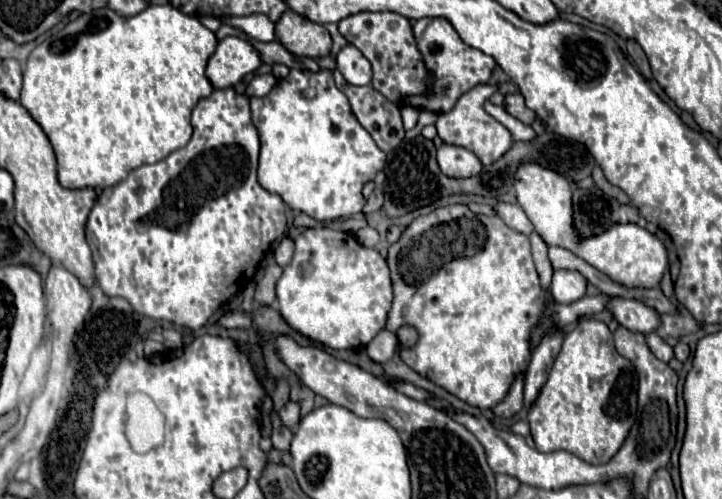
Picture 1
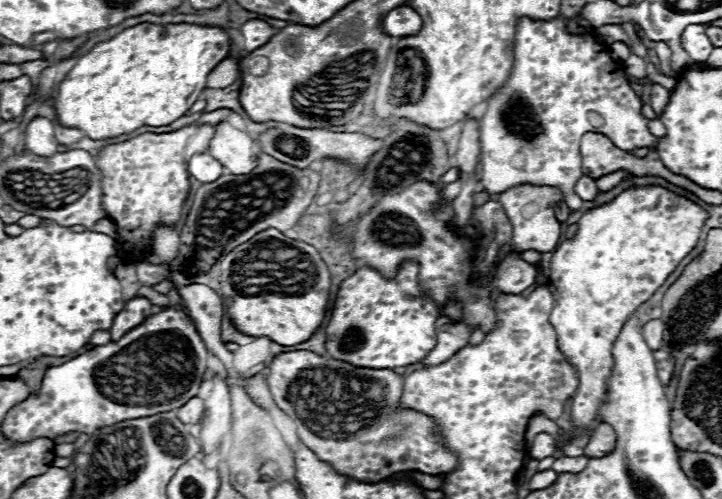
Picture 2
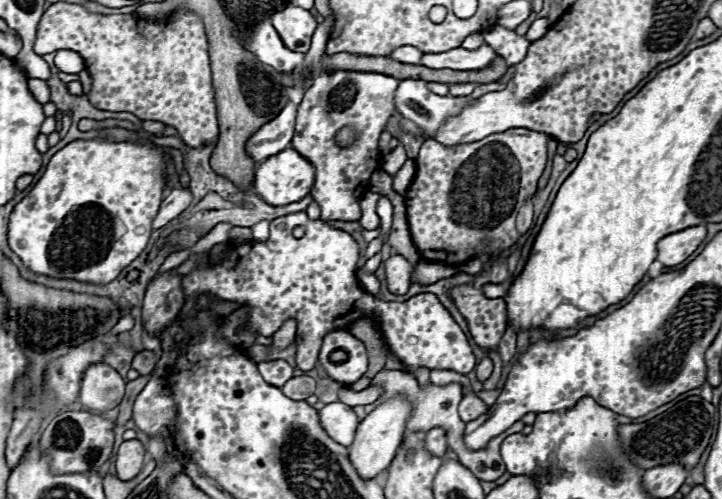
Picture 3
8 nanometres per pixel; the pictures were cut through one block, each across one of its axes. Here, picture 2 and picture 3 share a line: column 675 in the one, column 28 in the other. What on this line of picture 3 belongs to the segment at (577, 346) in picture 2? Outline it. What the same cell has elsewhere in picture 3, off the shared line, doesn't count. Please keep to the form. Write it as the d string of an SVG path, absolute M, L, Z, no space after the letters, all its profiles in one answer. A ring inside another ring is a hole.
M74 140L66 144L62 150L58 150L52 160L46 166L46 172L42 178L36 182L36 186L14 206L8 222L8 246L14 254L20 256L22 264L40 276L50 276L50 278L68 278L68 280L78 280L78 282L90 282L90 284L108 284L112 282L132 260L136 260L142 250L146 248L150 234L152 234L152 220L156 218L160 204L164 200L164 186L166 186L166 168L168 162L172 162L172 156L164 146L156 146L148 140L142 142L108 142L108 140Z

